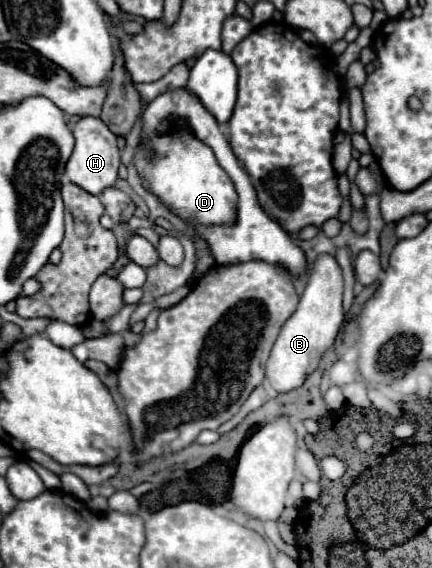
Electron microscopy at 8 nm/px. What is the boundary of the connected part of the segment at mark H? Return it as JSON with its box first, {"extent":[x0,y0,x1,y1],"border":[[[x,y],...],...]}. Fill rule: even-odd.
{"extent":[65,117,119,195],"border":[[[81,117],[73,127],[73,135],[75,135],[75,149],[65,167],[65,175],[69,177],[69,181],[79,185],[91,195],[99,195],[103,189],[113,187],[117,181],[117,171],[119,171],[117,137],[97,117]]]}

